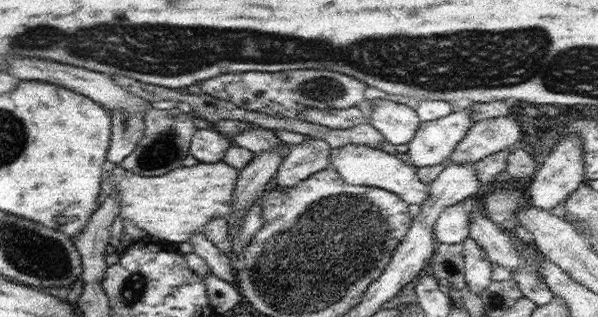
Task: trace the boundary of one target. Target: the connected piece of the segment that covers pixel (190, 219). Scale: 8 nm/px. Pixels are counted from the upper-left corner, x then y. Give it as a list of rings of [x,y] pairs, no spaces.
[[[224,159],[215,163],[203,163],[190,167],[181,166],[164,175],[141,176],[125,171],[121,165],[111,173],[112,190],[118,191],[120,203],[119,217],[129,219],[143,232],[163,239],[171,245],[188,242],[193,234],[204,233],[205,224],[213,217],[222,217],[228,221],[228,237],[231,238],[231,266],[240,268],[240,254],[246,243],[239,237],[239,227],[243,225],[248,209],[234,209],[232,197],[239,177],[239,171],[231,167]]]

